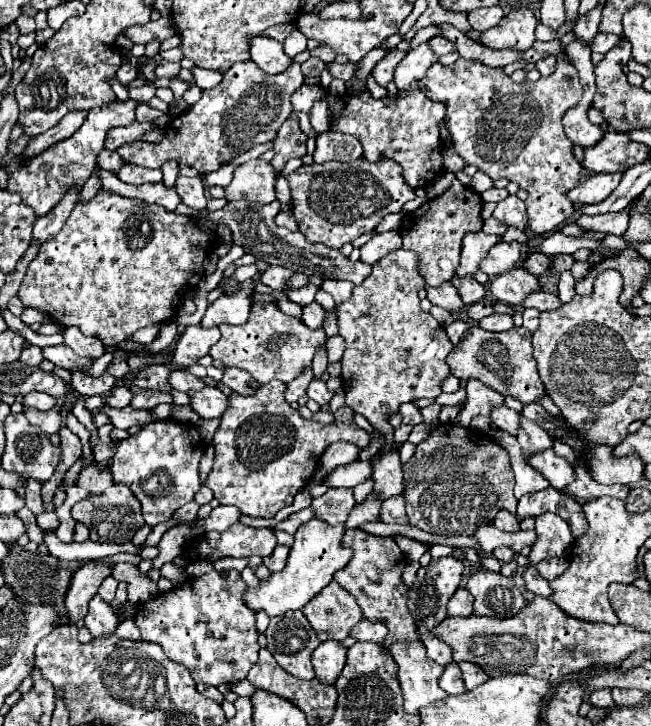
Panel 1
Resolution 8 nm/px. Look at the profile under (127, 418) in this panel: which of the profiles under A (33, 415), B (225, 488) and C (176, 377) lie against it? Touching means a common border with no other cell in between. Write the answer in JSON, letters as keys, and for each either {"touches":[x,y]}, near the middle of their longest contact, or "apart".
{"A":"apart","B":"apart","C":"apart"}

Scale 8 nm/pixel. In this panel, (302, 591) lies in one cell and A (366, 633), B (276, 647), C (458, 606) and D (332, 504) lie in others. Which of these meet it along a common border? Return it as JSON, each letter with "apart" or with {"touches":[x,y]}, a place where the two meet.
{"A":"apart","B":{"touches":[285,612]},"C":"apart","D":{"touches":[328,523]}}

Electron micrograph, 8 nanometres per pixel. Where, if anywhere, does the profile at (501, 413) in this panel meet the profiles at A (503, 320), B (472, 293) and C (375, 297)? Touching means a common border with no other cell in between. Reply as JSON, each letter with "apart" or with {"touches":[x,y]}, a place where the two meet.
{"A":"apart","B":"apart","C":"apart"}

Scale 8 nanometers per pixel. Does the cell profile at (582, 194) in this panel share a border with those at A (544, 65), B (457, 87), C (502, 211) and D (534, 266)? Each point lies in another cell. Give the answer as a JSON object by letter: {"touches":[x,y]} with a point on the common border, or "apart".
{"A":"apart","B":{"touches":[568,190]},"C":"apart","D":"apart"}

